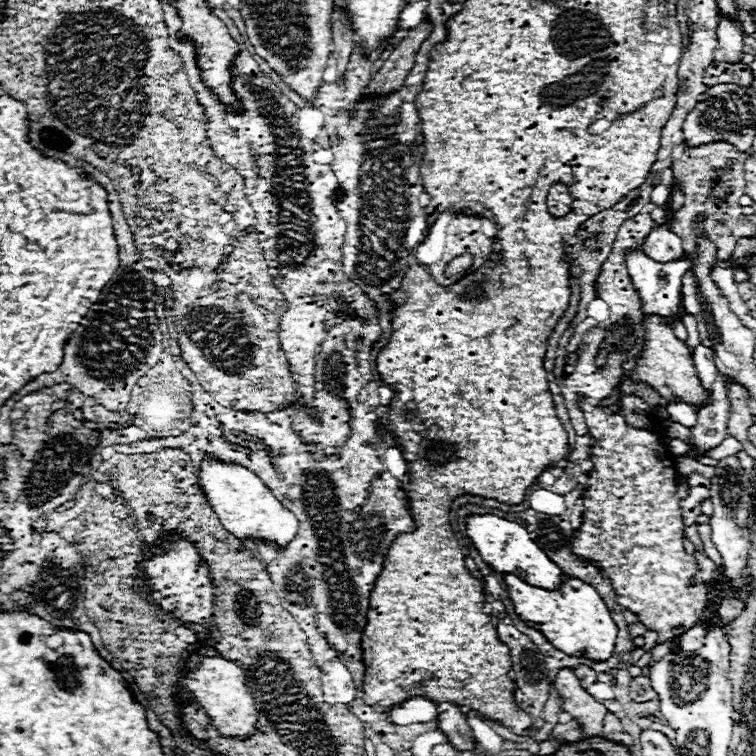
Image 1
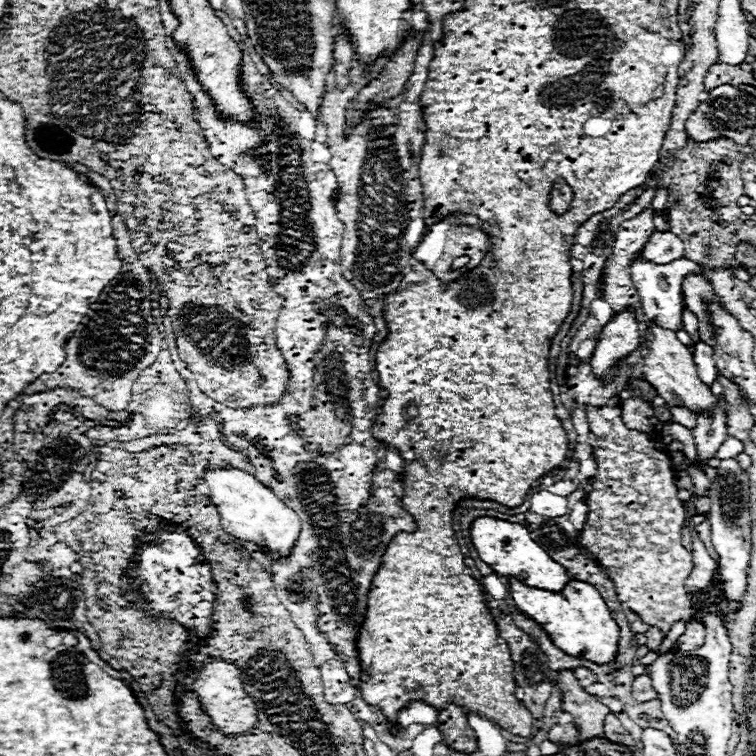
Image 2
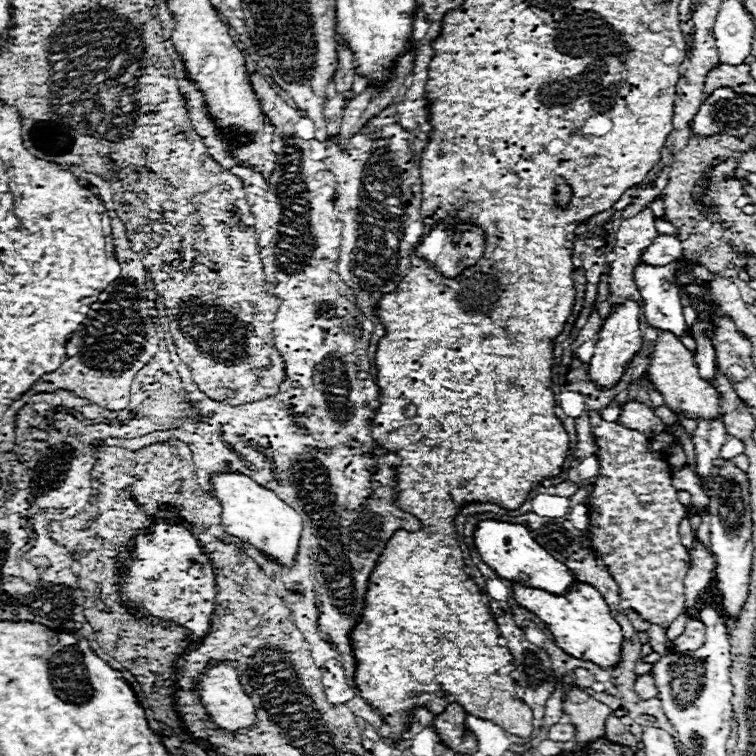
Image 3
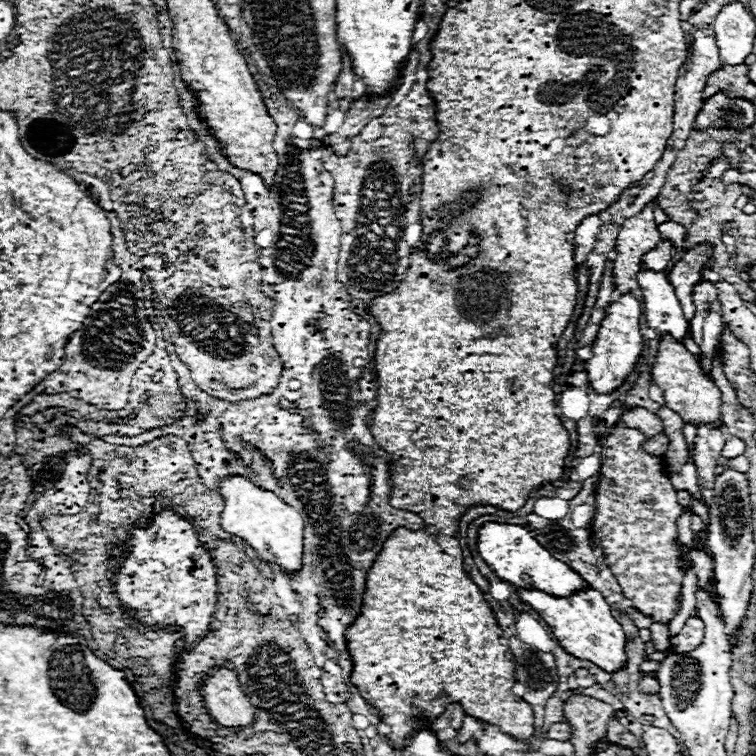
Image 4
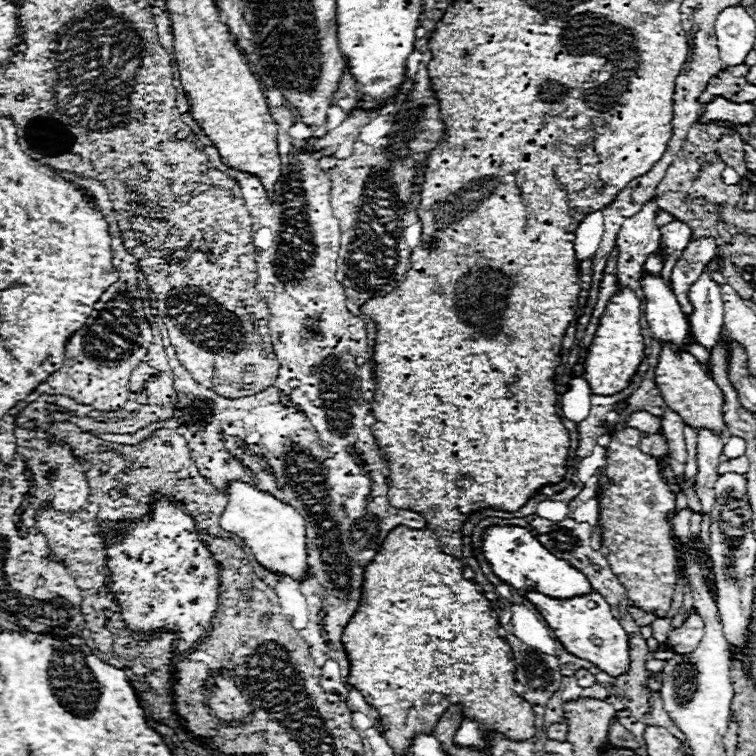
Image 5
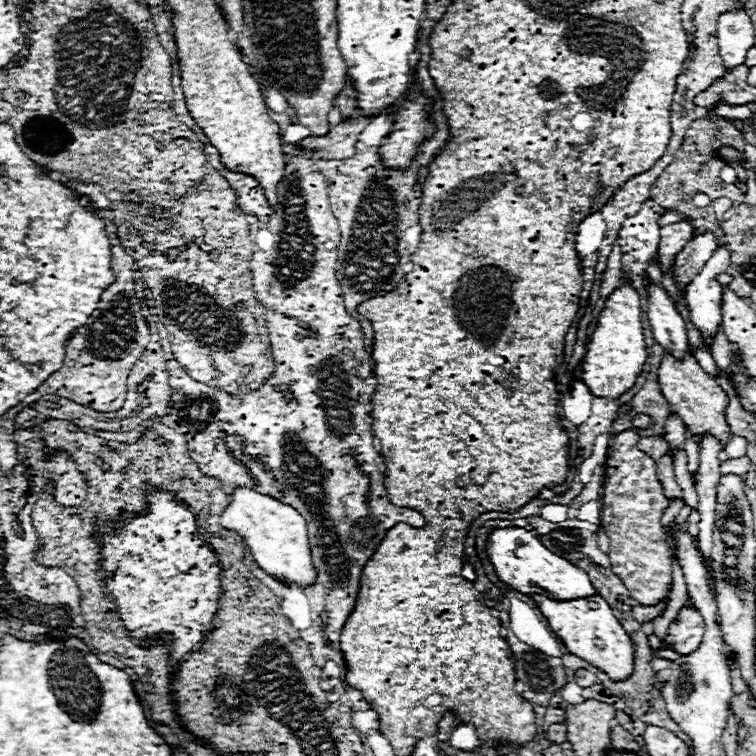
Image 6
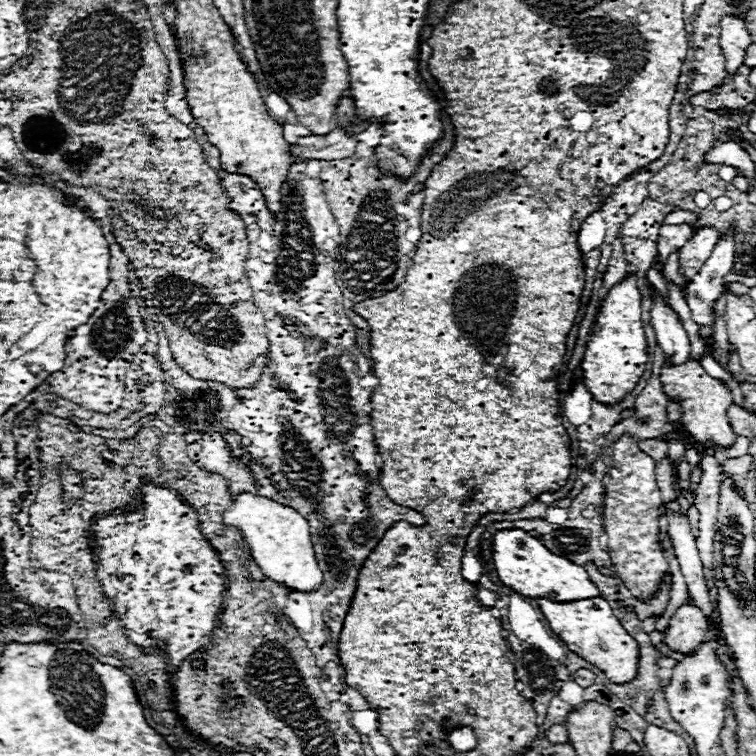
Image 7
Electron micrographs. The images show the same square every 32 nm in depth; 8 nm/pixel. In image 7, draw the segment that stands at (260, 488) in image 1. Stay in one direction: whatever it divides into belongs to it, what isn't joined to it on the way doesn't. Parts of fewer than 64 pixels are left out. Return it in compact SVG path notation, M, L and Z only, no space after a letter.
M240 494L226 510L224 522L242 530L250 554L264 576L284 588L294 588L300 592L312 592L320 588L324 572L316 560L314 544L310 540L310 526L294 508L278 504L270 498Z

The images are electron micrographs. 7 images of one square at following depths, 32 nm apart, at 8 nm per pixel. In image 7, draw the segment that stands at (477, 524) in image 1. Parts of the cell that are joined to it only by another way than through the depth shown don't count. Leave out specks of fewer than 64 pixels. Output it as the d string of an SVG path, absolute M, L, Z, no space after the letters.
M500 530L494 536L494 566L498 572L498 578L512 588L520 596L528 598L546 598L554 602L570 602L570 600L584 600L602 596L596 584L590 580L588 572L572 564L570 560L552 554L548 548L542 546L538 538L532 538L524 530Z

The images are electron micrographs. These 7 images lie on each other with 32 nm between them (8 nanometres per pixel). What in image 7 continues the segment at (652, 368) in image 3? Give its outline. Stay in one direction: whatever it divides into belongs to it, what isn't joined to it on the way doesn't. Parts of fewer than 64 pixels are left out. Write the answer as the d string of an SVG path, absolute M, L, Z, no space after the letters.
M688 360L682 366L670 366L666 364L662 368L662 384L668 398L678 396L682 400L684 408L684 426L686 432L694 438L696 444L706 446L708 442L714 442L720 448L730 448L736 442L736 434L728 422L728 408L732 404L732 394L726 384L712 378L696 360Z

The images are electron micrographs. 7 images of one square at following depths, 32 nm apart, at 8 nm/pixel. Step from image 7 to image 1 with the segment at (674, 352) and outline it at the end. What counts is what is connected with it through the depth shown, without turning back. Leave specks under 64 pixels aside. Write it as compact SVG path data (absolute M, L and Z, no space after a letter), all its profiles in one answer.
M632 250L628 254L628 272L630 272L630 278L632 278L632 284L634 288L638 290L640 298L642 298L642 310L644 314L656 314L660 316L668 326L672 326L672 318L680 318L680 302L682 302L682 296L680 296L680 280L682 276L686 274L686 270L690 270L694 264L686 258L680 258L680 260L674 260L674 262L666 262L666 264L658 264L654 260L650 260L648 256L644 256L642 250Z

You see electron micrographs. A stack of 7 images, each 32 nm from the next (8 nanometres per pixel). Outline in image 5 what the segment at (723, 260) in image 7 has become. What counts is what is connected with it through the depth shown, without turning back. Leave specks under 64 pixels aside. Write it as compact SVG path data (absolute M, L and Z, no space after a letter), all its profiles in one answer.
M714 256L688 292L688 300L694 308L688 320L698 338L698 344L704 346L706 350L712 350L722 332L724 310L722 310L720 286L718 282L712 280L712 274L718 270L720 270L720 256Z

